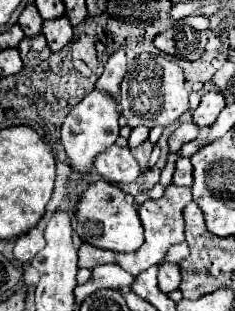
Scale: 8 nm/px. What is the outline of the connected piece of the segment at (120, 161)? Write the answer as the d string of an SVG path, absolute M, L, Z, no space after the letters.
M111 145L93 161L93 169L109 183L133 183L143 169L137 165L129 147Z

